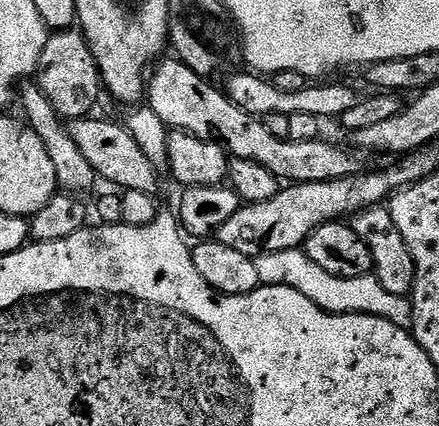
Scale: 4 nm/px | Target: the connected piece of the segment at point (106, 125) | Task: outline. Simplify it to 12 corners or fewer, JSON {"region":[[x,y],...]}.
{"region":[[104,118],[67,123],[103,181],[155,195],[158,167],[127,125]]}

